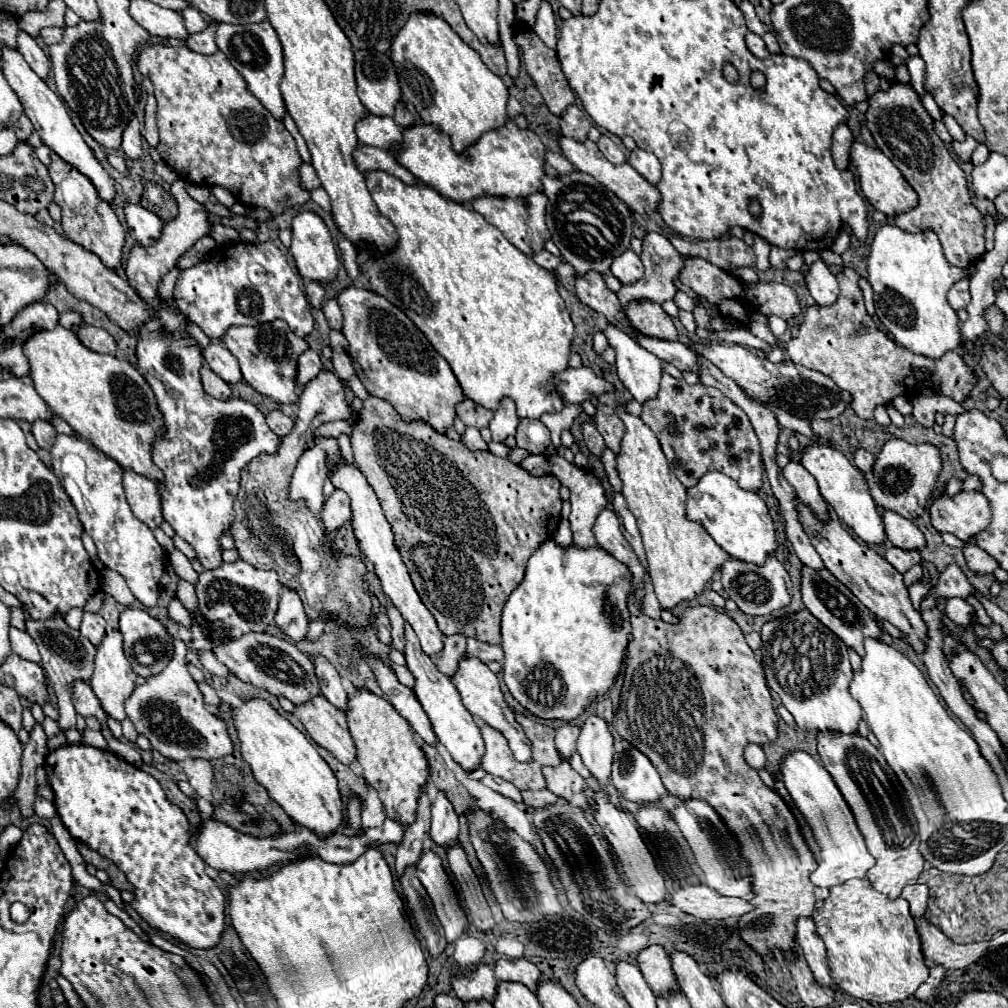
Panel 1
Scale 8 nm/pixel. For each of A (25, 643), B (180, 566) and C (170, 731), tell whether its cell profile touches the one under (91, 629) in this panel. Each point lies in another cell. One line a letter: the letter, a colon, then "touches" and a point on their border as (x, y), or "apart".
A: apart
B: apart
C: apart

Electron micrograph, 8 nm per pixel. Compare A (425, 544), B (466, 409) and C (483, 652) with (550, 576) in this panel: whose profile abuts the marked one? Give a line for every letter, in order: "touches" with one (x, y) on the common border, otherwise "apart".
A: touches (517, 585)
B: apart
C: touches (503, 653)

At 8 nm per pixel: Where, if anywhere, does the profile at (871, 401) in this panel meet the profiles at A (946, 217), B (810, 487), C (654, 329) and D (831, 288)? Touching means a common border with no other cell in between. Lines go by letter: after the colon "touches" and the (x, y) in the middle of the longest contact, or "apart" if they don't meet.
A: apart
B: apart
C: apart
D: touches (837, 295)

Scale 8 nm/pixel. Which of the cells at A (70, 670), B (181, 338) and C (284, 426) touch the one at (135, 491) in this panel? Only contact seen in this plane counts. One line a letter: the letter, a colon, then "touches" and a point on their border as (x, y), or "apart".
A: apart
B: touches (160, 501)
C: apart

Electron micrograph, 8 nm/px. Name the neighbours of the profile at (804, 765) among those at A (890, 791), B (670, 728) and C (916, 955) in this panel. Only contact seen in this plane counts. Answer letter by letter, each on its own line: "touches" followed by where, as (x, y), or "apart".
A: touches (852, 813)
B: touches (811, 873)
C: touches (846, 880)

